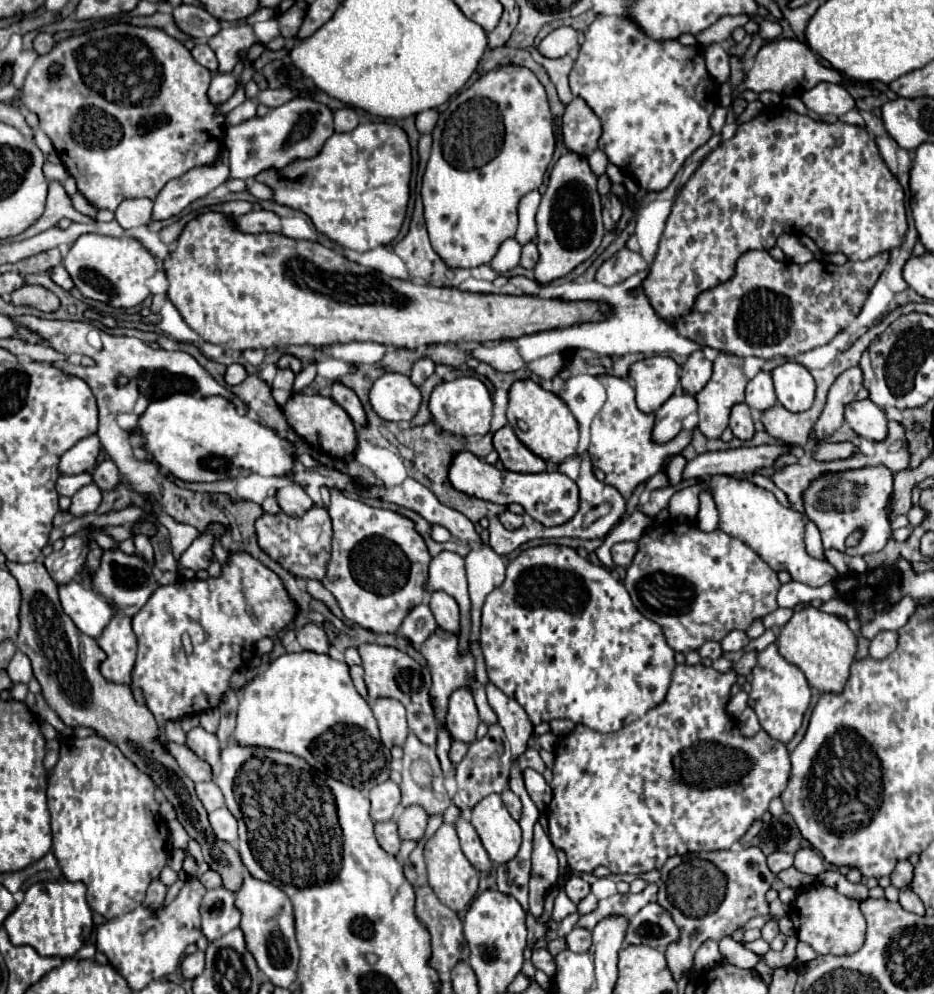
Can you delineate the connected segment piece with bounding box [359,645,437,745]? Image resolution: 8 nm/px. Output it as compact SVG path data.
M361 645L359 655L363 659L365 669L365 687L371 699L377 697L393 697L401 701L407 709L409 729L423 741L425 745L435 745L437 741L437 721L433 717L433 705L429 701L429 671L421 667L415 659L395 647L381 645Z

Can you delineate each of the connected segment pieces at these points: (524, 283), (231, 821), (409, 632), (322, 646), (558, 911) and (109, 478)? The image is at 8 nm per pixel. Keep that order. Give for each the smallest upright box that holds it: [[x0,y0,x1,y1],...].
[[495,276,540,295],[209,807,237,845],[401,603,437,647],[297,623,329,653],[553,881,577,923],[93,461,119,491]]

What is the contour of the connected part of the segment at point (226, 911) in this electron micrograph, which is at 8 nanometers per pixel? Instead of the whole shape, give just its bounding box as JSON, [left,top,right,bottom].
[201,887,241,941]

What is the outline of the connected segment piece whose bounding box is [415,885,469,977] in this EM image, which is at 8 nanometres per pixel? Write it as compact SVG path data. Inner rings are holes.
M429 885L417 889L415 895L417 895L417 901L415 901L417 917L427 925L427 929L431 933L431 945L433 945L431 965L433 965L433 969L437 969L437 973L441 977L449 977L449 971L453 969L453 965L457 961L469 959L469 945L465 945L465 935L461 933L461 919L457 917L457 913L453 909L449 909L447 905L443 905L437 899L437 895L433 893L433 889Z

